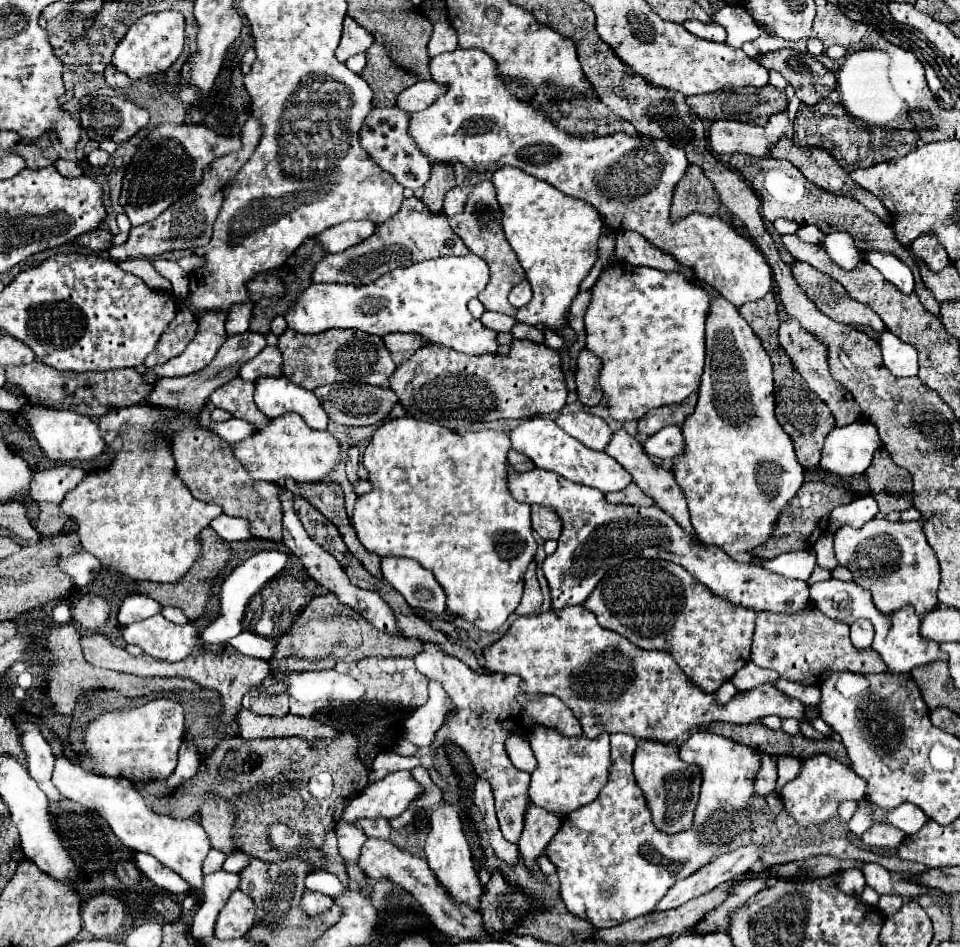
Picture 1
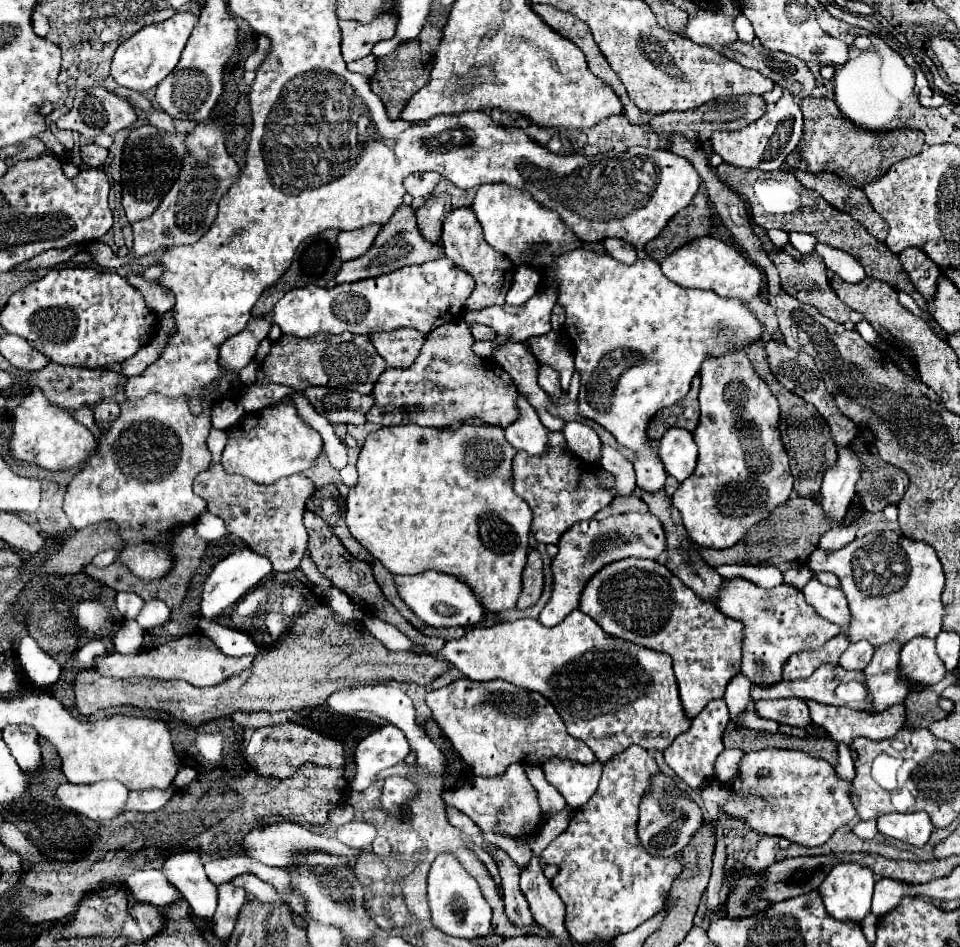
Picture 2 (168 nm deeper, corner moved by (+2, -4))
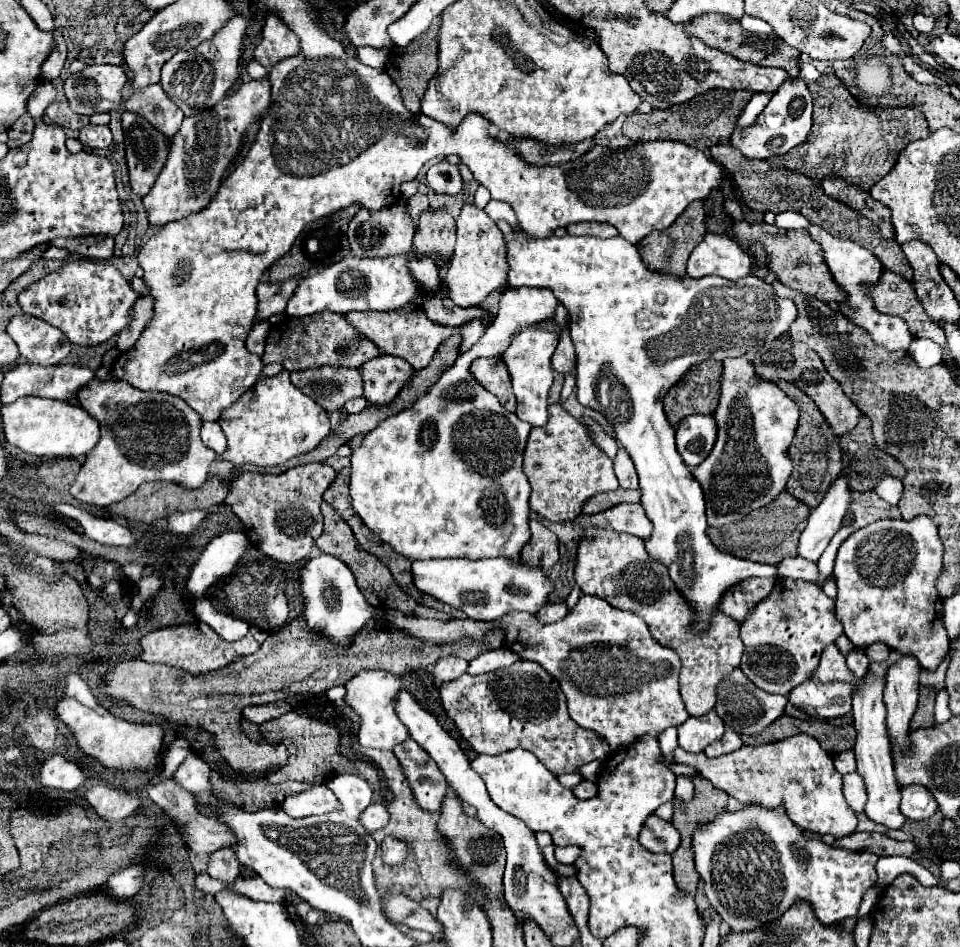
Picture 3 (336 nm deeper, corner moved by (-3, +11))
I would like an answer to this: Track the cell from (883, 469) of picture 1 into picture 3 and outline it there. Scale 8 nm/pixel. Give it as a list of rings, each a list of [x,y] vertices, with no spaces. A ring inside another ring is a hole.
[[[861,414],[859,424],[851,432],[845,432],[839,438],[839,444],[841,444],[841,452],[843,452],[843,456],[841,456],[841,460],[843,460],[843,476],[845,476],[845,480],[847,480],[851,490],[857,490],[857,492],[873,490],[887,476],[903,480],[905,468],[901,464],[897,464],[897,460],[893,456],[887,456],[885,452],[881,452],[875,446],[873,436],[871,436],[871,420],[869,420],[869,416]]]

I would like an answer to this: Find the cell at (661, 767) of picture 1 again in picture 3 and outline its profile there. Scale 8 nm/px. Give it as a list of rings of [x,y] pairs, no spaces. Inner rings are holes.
[[[651,814],[645,822],[645,828],[639,836],[639,842],[643,848],[655,854],[673,854],[681,842],[681,836],[677,828],[671,822],[659,820],[655,814]]]

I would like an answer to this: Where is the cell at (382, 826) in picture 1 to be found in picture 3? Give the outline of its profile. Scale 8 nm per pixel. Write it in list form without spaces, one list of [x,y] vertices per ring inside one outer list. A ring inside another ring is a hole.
[[[385,838],[381,844],[381,858],[383,864],[387,866],[397,866],[401,864],[409,854],[409,848],[405,846],[405,842],[397,840],[397,838]]]

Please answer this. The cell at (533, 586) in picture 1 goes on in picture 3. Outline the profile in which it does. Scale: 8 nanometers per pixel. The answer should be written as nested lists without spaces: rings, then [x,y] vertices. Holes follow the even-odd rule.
[[[529,520],[531,540],[521,550],[521,560],[525,564],[541,564],[545,570],[553,568],[559,560],[559,540],[557,536],[545,528],[539,520]]]

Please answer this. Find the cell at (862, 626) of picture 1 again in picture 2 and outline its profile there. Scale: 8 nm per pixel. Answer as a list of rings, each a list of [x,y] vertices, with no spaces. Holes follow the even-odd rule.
[[[864,641],[850,643],[850,647],[840,657],[840,667],[864,671],[866,665],[870,663],[870,659],[872,659],[872,653],[874,653],[874,647],[870,643],[864,643]]]

